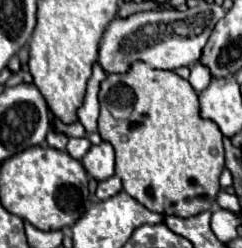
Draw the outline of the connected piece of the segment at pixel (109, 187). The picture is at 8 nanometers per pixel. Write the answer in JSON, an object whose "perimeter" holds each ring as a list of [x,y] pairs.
{"perimeter":[[[111,176],[111,178],[99,182],[95,196],[97,196],[99,200],[107,200],[107,198],[111,198],[111,196],[117,194],[117,192],[121,192],[121,180],[119,180],[119,176]]]}

